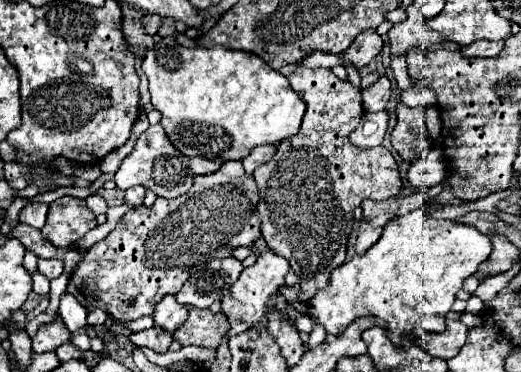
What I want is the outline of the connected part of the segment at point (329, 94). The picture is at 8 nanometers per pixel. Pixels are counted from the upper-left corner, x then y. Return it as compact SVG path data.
M297 67L289 83L307 103L301 131L283 139L273 159L259 165L253 177L259 189L263 239L291 263L293 283L287 301L299 313L307 313L309 299L327 287L331 271L345 261L347 239L355 223L353 209L365 197L383 201L399 195L401 179L389 149L363 149L349 141L349 133L363 117L361 89L349 79L339 79L331 69Z

